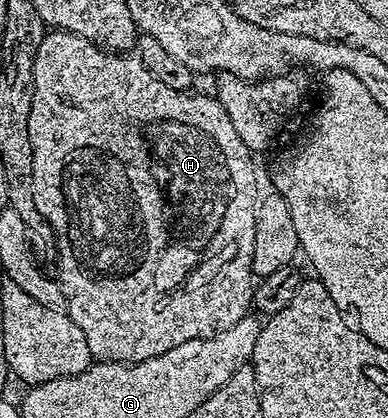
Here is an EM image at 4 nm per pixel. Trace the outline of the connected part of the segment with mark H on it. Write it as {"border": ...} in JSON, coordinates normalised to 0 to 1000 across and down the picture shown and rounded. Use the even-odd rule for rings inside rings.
{"border":[[[124,72],[121,86],[106,98],[95,117],[90,139],[90,163],[85,165],[85,261],[75,270],[75,337],[85,347],[85,490],[95,490],[95,510],[119,529],[129,560],[142,560],[142,591],[152,598],[152,658],[147,675],[162,696],[162,708],[173,722],[168,737],[173,756],[219,797],[219,816],[229,825],[229,844],[237,861],[268,868],[363,868],[376,859],[405,854],[415,844],[436,844],[436,835],[456,835],[456,825],[477,825],[477,816],[500,811],[544,811],[554,801],[570,799],[580,787],[601,787],[621,758],[631,758],[652,734],[652,567],[657,565],[657,541],[662,519],[657,498],[673,483],[668,447],[657,440],[657,390],[652,364],[621,337],[621,318],[601,304],[601,289],[590,270],[564,249],[562,234],[534,227],[479,227],[472,218],[459,218],[451,208],[438,208],[420,189],[407,189],[374,153],[338,127],[299,127],[273,122],[268,112],[255,112],[240,98],[219,98],[219,89],[198,89],[175,74]]]}

